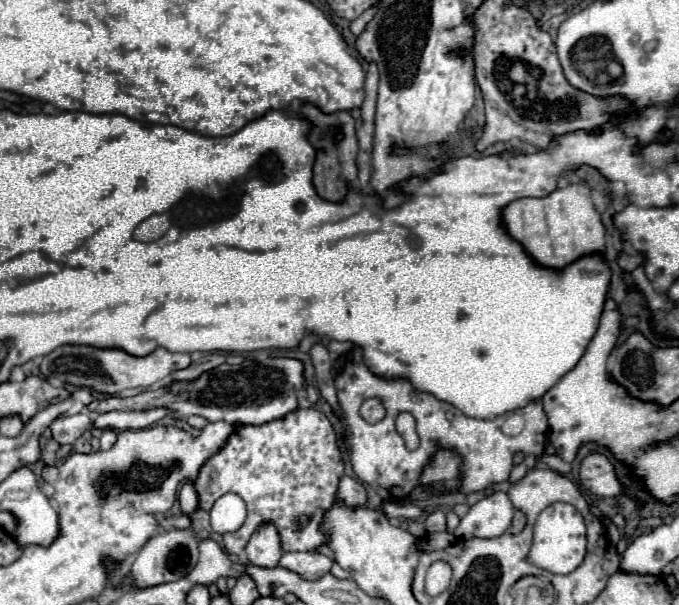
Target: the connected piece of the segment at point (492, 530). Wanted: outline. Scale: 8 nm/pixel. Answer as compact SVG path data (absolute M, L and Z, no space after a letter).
M494 492L476 502L454 530L456 538L498 538L514 516L514 506L504 492Z

